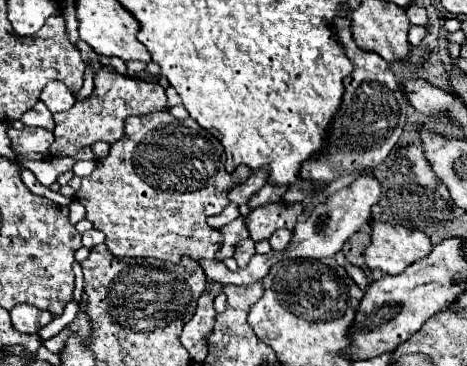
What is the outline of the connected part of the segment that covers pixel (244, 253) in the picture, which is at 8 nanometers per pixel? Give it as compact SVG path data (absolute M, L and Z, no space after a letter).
M247 238L247 240L241 240L237 244L237 250L235 250L235 256L233 258L237 260L239 268L243 268L253 258L253 254L255 254L255 242L251 238Z

